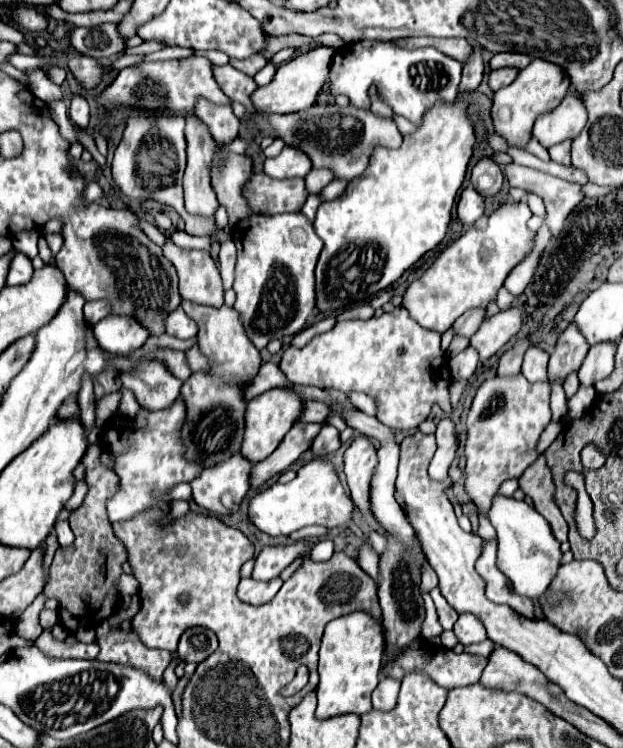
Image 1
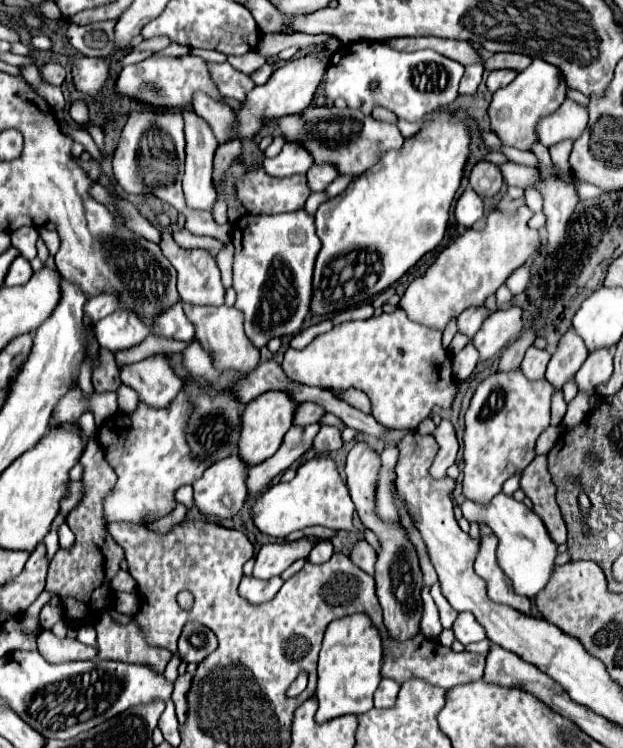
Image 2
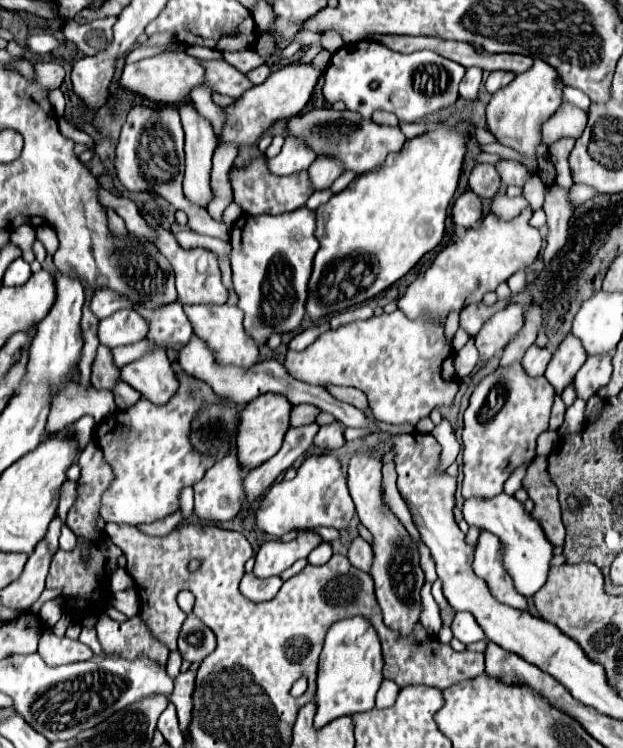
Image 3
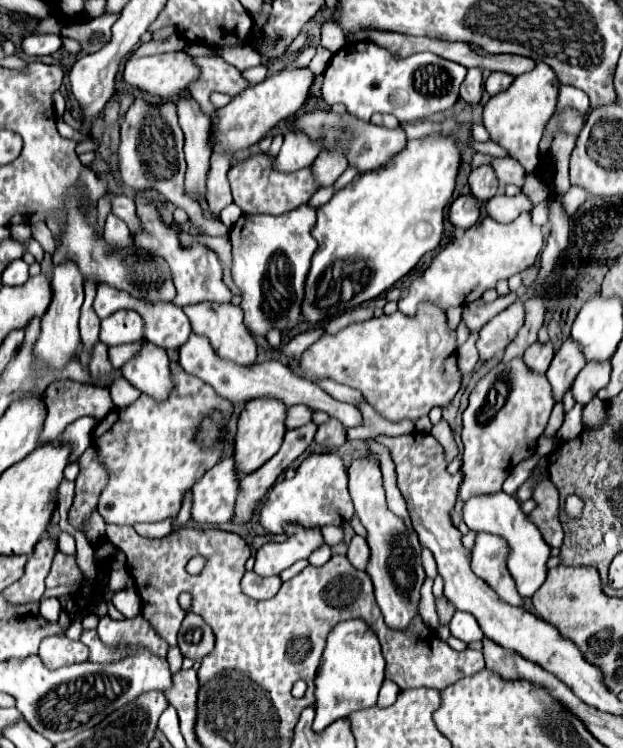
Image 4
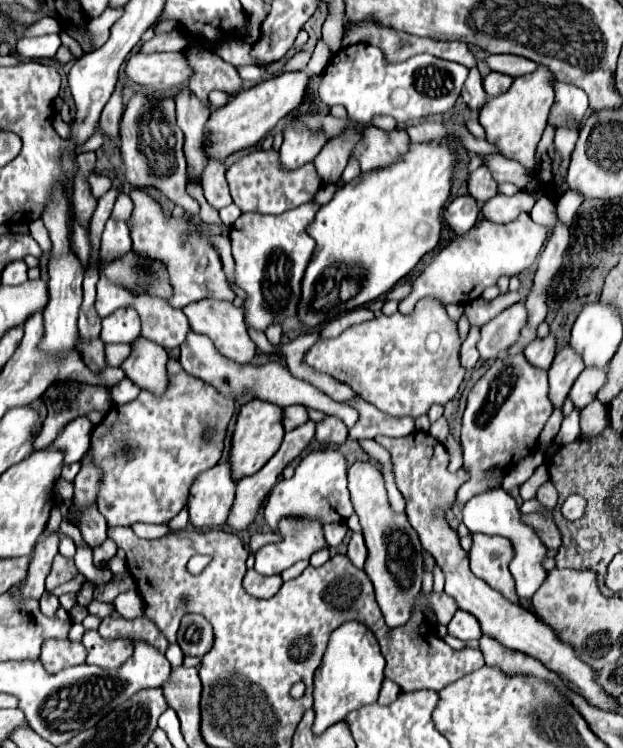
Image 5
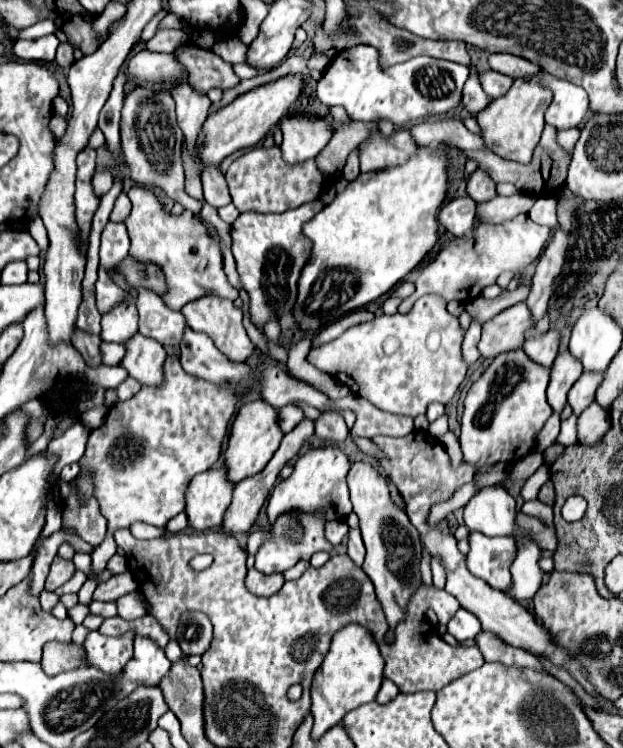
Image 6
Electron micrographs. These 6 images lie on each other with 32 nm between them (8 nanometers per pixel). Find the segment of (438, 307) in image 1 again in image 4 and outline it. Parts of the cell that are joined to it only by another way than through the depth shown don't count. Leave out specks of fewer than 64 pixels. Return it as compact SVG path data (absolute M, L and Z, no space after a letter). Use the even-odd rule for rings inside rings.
M522 212L516 220L500 224L492 218L484 218L472 230L466 230L460 238L450 242L432 264L418 276L408 294L398 302L398 310L406 316L414 316L420 302L432 302L442 310L450 306L466 306L478 300L484 290L494 288L500 278L510 278L536 264L536 258L544 246L542 228L532 224L530 212Z

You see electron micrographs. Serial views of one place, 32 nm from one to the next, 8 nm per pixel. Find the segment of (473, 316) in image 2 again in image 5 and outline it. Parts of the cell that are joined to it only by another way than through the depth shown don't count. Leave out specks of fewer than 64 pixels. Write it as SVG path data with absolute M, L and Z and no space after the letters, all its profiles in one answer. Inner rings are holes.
M506 292L506 294L500 294L498 298L494 300L484 300L484 298L476 298L472 300L470 304L464 306L464 314L468 316L470 324L476 324L476 326L484 326L488 320L492 320L496 314L500 314L502 310L510 308L512 304L524 300L524 292Z

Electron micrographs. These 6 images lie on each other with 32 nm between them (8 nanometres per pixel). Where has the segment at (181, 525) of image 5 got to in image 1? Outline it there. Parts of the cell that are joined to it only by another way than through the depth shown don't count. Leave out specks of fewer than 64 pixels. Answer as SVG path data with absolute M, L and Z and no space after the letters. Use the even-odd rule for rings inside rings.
M178 484L178 486L170 492L170 498L190 502L190 500L192 500L192 488L190 488L190 484Z

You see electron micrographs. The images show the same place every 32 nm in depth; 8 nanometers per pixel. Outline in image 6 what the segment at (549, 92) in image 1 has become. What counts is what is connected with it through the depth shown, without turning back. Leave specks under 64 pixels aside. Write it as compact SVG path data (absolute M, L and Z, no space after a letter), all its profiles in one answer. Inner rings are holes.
M534 74L532 78L528 76L514 80L512 88L504 96L492 100L476 116L476 122L480 126L480 136L488 152L520 164L528 164L528 160L532 160L536 140L540 140L540 132L544 128L544 108L548 108L548 100L552 100L552 96L548 96L548 90L536 84L536 76L538 74Z

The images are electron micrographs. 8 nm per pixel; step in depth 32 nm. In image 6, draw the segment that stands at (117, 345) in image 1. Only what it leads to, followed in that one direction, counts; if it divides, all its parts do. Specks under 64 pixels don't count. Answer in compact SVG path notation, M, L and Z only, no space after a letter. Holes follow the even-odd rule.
M126 290L124 302L116 304L110 312L102 316L100 338L104 342L124 342L138 332L138 310L136 296Z

